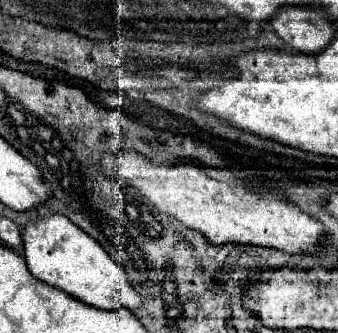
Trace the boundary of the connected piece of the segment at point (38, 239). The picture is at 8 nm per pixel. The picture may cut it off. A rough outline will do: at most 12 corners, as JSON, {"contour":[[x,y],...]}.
{"contour":[[63,214],[29,222],[29,272],[99,310],[137,310],[123,266]]}

